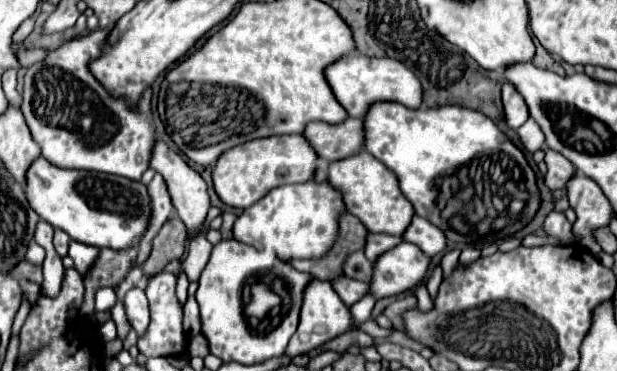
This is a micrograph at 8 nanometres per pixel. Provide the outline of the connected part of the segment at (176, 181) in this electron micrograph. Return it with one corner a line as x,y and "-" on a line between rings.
158,140
158,144
154,146
150,166
158,174
164,176
164,180
168,184
168,192
172,196
172,204
176,208
176,214
186,224
188,240
194,240
194,238
202,236
204,234
204,224
206,224
206,214
208,214
208,208
210,208
210,196
208,196
208,186
206,186
204,178
196,170
192,170
176,152
172,152
162,140

